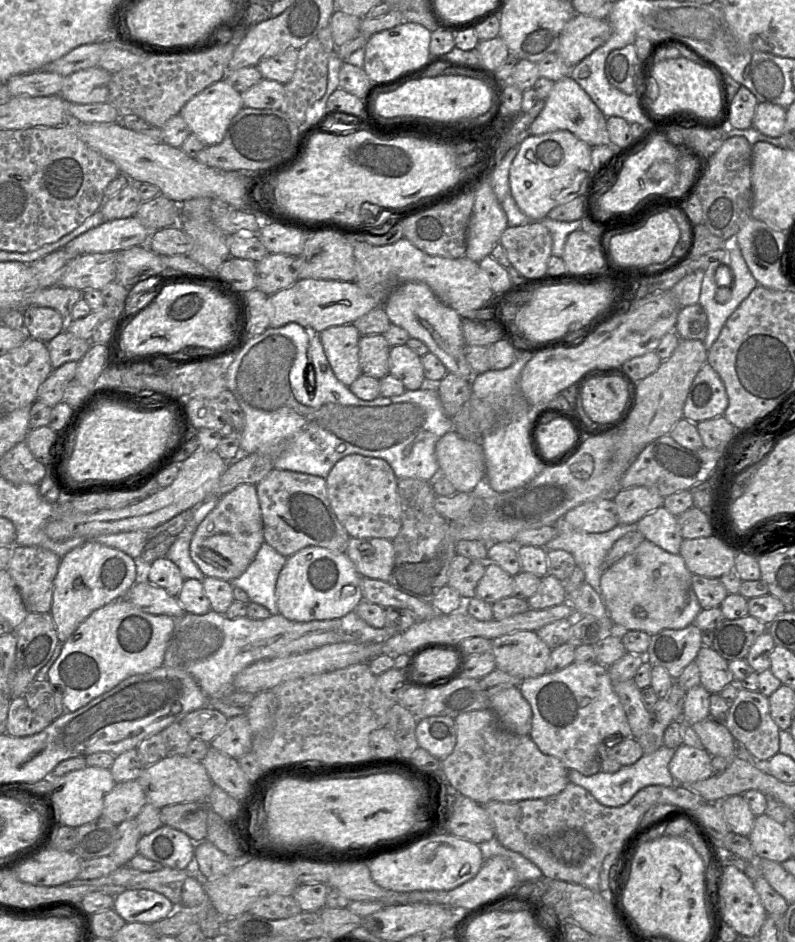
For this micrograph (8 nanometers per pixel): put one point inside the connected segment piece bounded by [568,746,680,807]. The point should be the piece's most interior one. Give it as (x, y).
(616, 789)

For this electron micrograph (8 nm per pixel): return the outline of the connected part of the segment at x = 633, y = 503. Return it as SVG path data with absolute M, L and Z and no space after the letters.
M645 486L621 489L614 497L619 525L637 523L647 513L661 507L664 497Z

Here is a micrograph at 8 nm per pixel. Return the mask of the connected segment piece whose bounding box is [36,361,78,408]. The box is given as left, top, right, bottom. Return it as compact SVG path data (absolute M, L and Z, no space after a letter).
M78 361L66 362L53 369L47 379L40 385L36 400L53 408L63 400L64 390L72 379L75 378Z

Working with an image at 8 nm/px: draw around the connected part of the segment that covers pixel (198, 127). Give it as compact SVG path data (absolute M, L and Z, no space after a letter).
M220 80L192 97L179 115L191 133L210 146L224 139L231 120L243 107L241 93L225 80Z

